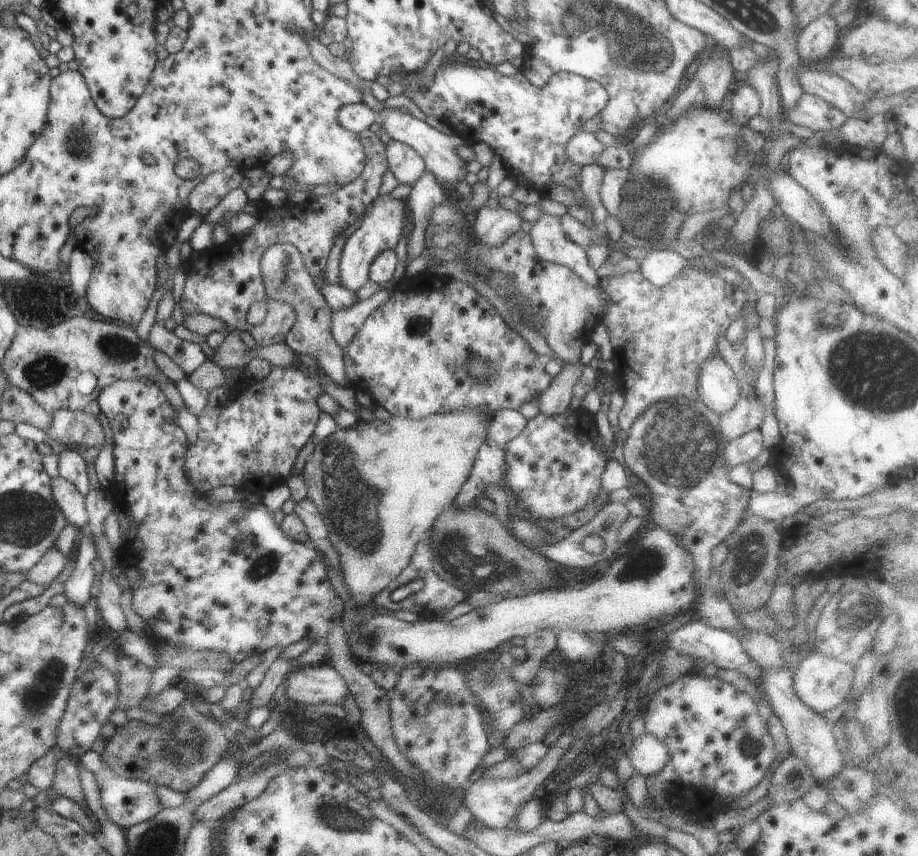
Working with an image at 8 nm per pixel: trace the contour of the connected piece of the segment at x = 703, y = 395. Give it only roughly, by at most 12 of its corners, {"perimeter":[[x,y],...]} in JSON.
{"perimeter":[[720,354],[700,364],[699,400],[721,415],[738,381]]}

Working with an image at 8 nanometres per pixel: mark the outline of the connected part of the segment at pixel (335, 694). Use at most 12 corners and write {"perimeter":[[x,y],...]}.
{"perimeter":[[327,665],[292,668],[288,703],[339,704],[350,695]]}

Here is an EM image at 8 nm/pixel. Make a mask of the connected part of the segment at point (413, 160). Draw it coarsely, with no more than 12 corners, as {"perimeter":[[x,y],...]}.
{"perimeter":[[392,141],[385,148],[398,184],[414,186],[427,171],[411,146]]}

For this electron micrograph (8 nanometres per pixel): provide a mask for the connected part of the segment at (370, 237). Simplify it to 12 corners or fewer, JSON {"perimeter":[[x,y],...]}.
{"perimeter":[[378,196],[347,238],[339,283],[353,293],[404,228],[400,199]]}

